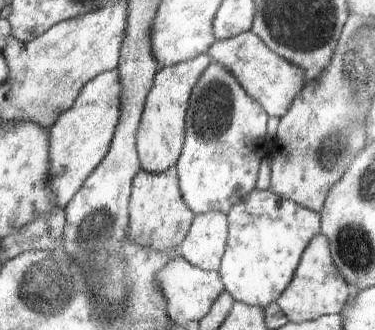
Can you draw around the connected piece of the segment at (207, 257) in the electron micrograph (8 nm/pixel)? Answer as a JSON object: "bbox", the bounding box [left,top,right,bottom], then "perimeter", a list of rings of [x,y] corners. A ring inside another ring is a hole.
{"bbox":[179,211,229,272],"perimeter":[[[211,211],[194,217],[187,237],[179,248],[181,256],[194,267],[219,272],[229,233],[227,215]]]}

